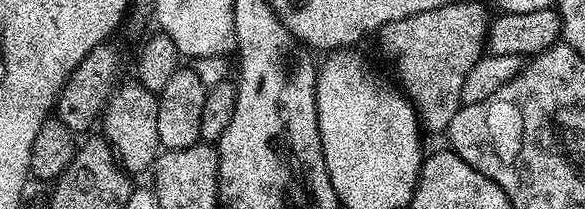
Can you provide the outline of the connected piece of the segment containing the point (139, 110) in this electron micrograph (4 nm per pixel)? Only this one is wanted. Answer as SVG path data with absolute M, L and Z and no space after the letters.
M137 81L124 83L115 86L114 94L106 102L106 110L100 116L100 128L102 127L101 134L109 143L115 159L122 164L122 170L137 177L141 171L149 172L160 154L156 133L158 96Z

